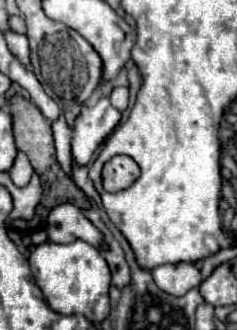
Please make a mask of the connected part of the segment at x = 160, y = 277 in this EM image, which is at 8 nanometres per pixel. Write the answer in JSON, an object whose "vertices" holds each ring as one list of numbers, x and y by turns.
{"vertices":[[164,264,154,268,152,276,158,288,172,296,184,296,190,288,196,288,202,282,200,270,194,264]]}

